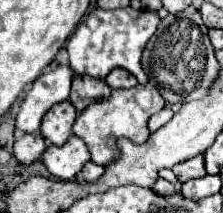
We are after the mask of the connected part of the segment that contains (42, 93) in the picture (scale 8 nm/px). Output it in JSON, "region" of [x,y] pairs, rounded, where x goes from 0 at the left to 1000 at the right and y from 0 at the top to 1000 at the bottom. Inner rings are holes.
{"region":[[[260,310],[251,329],[179,347],[90,488],[90,526],[72,535],[72,610],[108,629],[161,629],[188,545],[242,488],[305,469],[314,385],[323,347],[305,310]]]}

